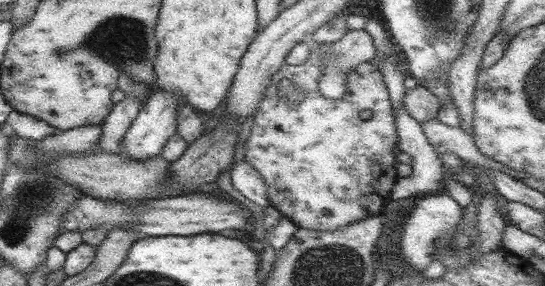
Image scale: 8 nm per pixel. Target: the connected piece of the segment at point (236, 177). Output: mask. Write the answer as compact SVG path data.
M245 160L230 168L232 186L252 202L266 207L271 205L268 200L268 189L260 172Z

